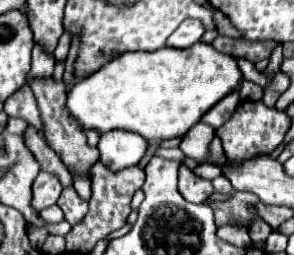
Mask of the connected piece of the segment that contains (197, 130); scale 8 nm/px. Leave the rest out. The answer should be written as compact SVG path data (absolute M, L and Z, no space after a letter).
M206 123L194 125L180 141L180 149L186 157L196 159L198 163L206 163L210 159L210 141L212 141L212 127Z

